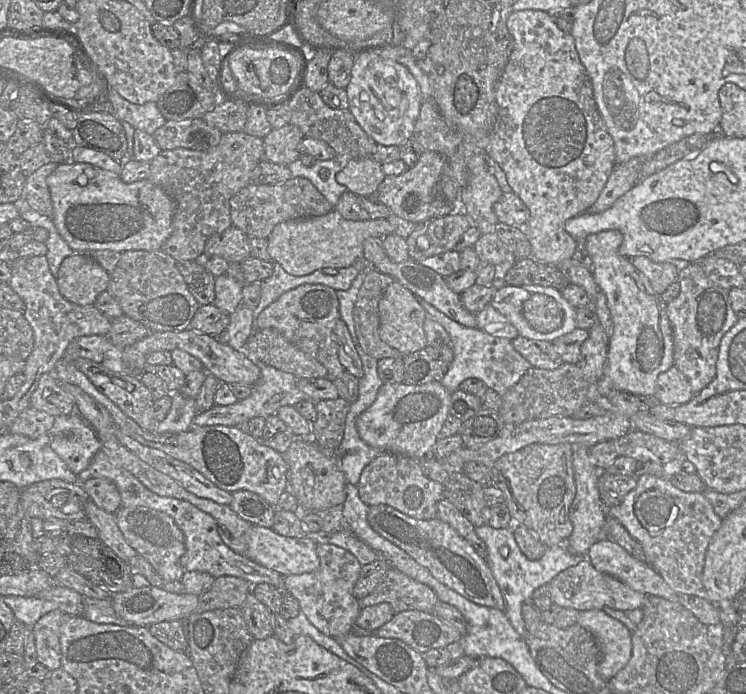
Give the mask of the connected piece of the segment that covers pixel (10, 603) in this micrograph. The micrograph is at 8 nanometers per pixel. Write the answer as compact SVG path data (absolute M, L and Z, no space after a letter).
M6 596L5 604L13 611L16 620L32 628L45 614L58 609L57 604L39 597Z

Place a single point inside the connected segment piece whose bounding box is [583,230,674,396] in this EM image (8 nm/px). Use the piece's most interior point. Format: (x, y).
(640, 347)

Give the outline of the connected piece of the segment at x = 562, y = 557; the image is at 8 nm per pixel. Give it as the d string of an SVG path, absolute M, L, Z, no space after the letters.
M484 524L483 526L479 526L475 528L475 532L477 536L485 543L486 545L486 557L485 560L493 573L493 576L501 590L501 593L505 600L505 609L504 613L508 620L510 621L512 627L515 631L524 638L525 640L525 624L522 617L522 604L524 600L532 597L533 592L542 585L548 584L558 573L561 571L576 565L580 562L581 559L587 557L580 557L572 554L565 543L546 547L546 550L543 556L539 560L530 560L528 559L520 550L514 534L512 532L512 528L493 528L488 524Z

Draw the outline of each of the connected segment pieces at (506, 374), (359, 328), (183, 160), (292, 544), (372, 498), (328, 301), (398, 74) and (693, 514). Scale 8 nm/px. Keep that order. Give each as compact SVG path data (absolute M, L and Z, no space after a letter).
M416 296L417 301L427 315L441 324L451 339L454 359L449 364L448 371L441 381L449 393L459 389L460 384L468 378L477 378L486 386L501 396L514 386L532 365L515 350L511 340L490 335L479 328L464 326L430 305L424 299Z
M373 267L365 270L364 274L353 309L354 326L360 346L376 360L402 358L402 353L385 344L379 336L379 301L394 279Z
M243 131L224 133L217 146L205 151L161 150L150 162L148 179L175 203L172 232L161 250L176 261L195 261L204 253L207 240L232 225L230 199L250 184L252 171L263 158L263 139Z
M251 525L246 542L245 557L283 576L308 573L319 567L317 542L309 537L286 537L272 528Z
M381 452L365 466L357 488L366 505L388 505L420 520L437 518L437 503L443 499L443 484L429 479L417 459L391 452Z
M304 284L282 294L276 301L267 306L258 316L258 329L274 329L290 343L304 353L321 363L326 371L327 378L335 381L345 370L338 359L338 345L335 341L334 328L340 319L339 302L336 291L322 284Z
M377 50L356 52L351 78L345 91L349 111L377 144L400 146L412 138L422 105L422 96L416 79L405 66L381 58Z
M645 474L637 478L637 486L634 490L631 490L622 500L622 502L617 506L612 506L606 508L606 514L608 516L612 516L616 518L623 527L628 531L628 533L633 537L636 541L638 541L644 551L646 557L646 563L653 567L664 579L667 585L675 591L677 594L690 594L694 596L698 596L706 599L706 591L702 583L702 573L705 563L705 554L708 548L708 545L720 528L722 520L715 512L710 504L710 502L705 498L703 493L696 492L684 492L678 488L676 488L670 481L669 477L656 477L654 475Z

